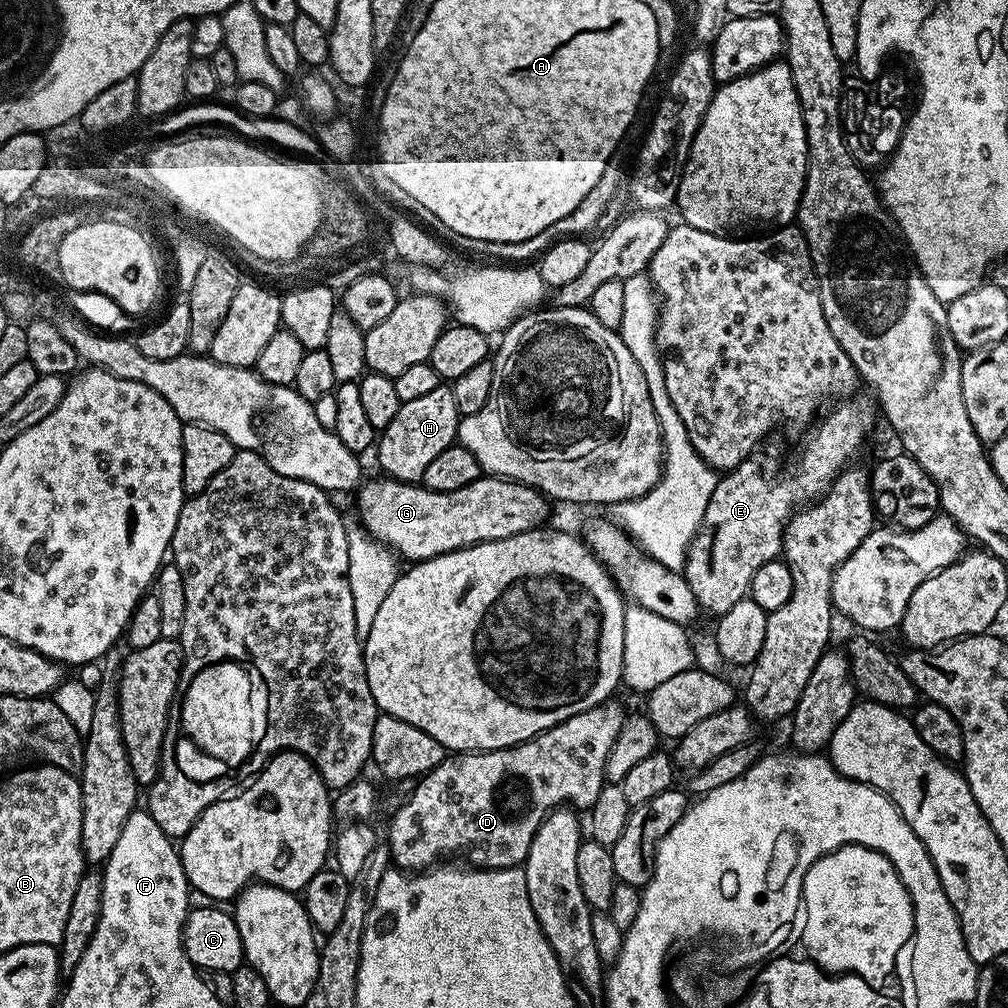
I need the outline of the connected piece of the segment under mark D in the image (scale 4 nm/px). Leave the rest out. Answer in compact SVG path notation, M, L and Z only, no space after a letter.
M615 699L605 700L597 708L574 714L574 718L566 718L566 722L547 728L533 740L516 744L513 748L449 755L437 768L415 781L416 789L393 814L386 837L388 849L392 852L391 863L409 874L439 865L445 858L459 858L473 868L514 868L523 865L538 828L550 813L561 806L587 810L604 789L606 758L618 738L618 730L622 730L626 715L626 709L616 703Z

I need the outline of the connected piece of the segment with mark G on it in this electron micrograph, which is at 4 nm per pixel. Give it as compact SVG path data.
M484 474L479 480L470 482L470 486L462 486L462 490L435 492L419 483L379 479L365 479L355 493L359 523L369 536L388 545L397 557L404 559L405 556L408 562L429 560L487 540L510 538L519 532L539 528L547 521L544 519L548 516L549 497L516 480Z

